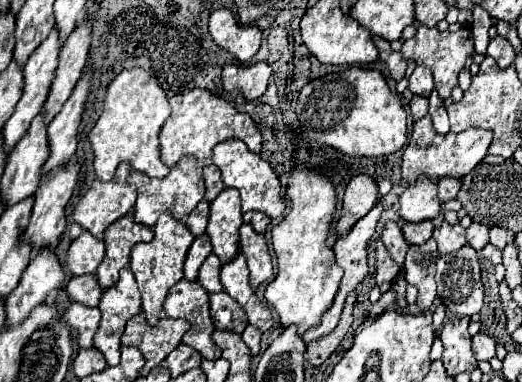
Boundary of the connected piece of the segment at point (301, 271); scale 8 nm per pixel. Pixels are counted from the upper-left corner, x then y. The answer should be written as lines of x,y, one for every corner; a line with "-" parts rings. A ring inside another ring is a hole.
295,165
295,173
291,173
285,199
289,201
289,211
285,213
283,221
277,223
271,231
271,245
273,245
273,251
277,255
277,275
267,285
265,299
277,311
279,323
281,323
283,329
295,325
297,333
303,335
307,329
319,325
321,317
331,309
335,293
339,289
339,281
343,277
343,269
335,263
333,249
327,247
327,243
325,243
327,233
329,233
329,223
333,219
333,211
335,211
337,201
335,201
335,189
325,177
321,177
315,171
303,169
299,165

